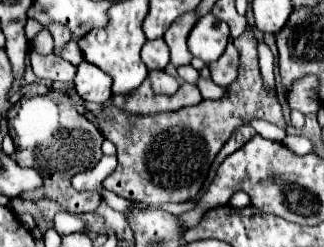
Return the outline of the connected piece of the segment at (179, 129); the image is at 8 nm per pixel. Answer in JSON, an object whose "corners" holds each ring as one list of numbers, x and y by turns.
{"corners":[[251,28,233,40,241,54,239,76,227,86,227,92,219,100,203,100,197,106,185,106,179,110,167,110,147,116,133,116,125,110,109,104,99,114,93,112,99,130,107,140,117,146,119,166,103,181,103,186,116,195,141,204,165,204,165,202,187,202,193,200,207,172,229,140,233,130,249,124,255,118,287,128,281,104,275,92,269,92,259,74,257,40]]}

